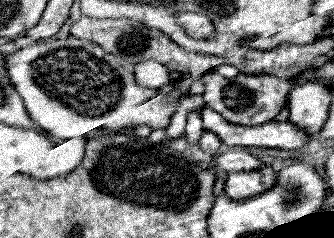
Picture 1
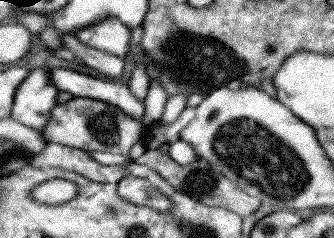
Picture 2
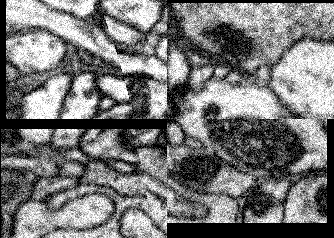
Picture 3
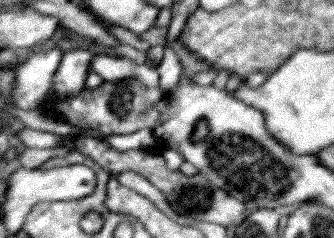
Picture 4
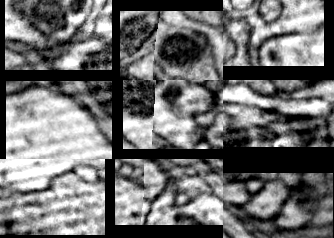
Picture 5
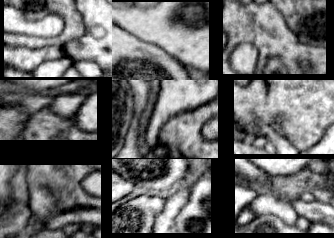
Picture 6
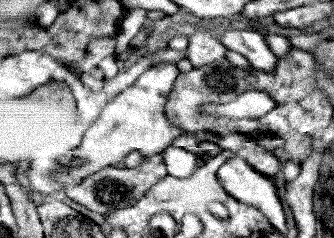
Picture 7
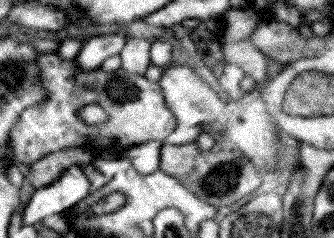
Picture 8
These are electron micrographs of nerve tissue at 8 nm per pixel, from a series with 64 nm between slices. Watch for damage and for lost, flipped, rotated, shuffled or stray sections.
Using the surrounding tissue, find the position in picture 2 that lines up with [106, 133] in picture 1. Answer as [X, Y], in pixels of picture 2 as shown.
[259, 93]

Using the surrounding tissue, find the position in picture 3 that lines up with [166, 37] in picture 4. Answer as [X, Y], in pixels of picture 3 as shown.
[171, 28]

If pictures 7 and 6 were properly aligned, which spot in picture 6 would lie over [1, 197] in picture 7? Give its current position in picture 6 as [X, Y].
[200, 187]

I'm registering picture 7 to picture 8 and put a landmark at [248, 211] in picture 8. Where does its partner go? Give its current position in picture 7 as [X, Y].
[78, 215]

